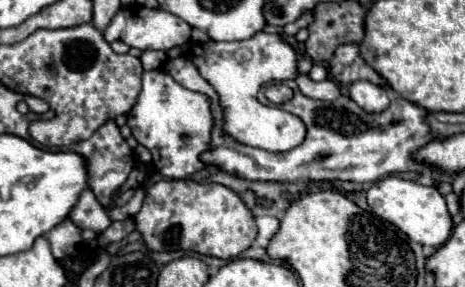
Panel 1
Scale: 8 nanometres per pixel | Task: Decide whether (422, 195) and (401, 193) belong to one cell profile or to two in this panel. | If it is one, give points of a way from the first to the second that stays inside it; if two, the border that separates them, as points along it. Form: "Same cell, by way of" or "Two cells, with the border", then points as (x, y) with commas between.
Same cell, by way of (411, 197)

